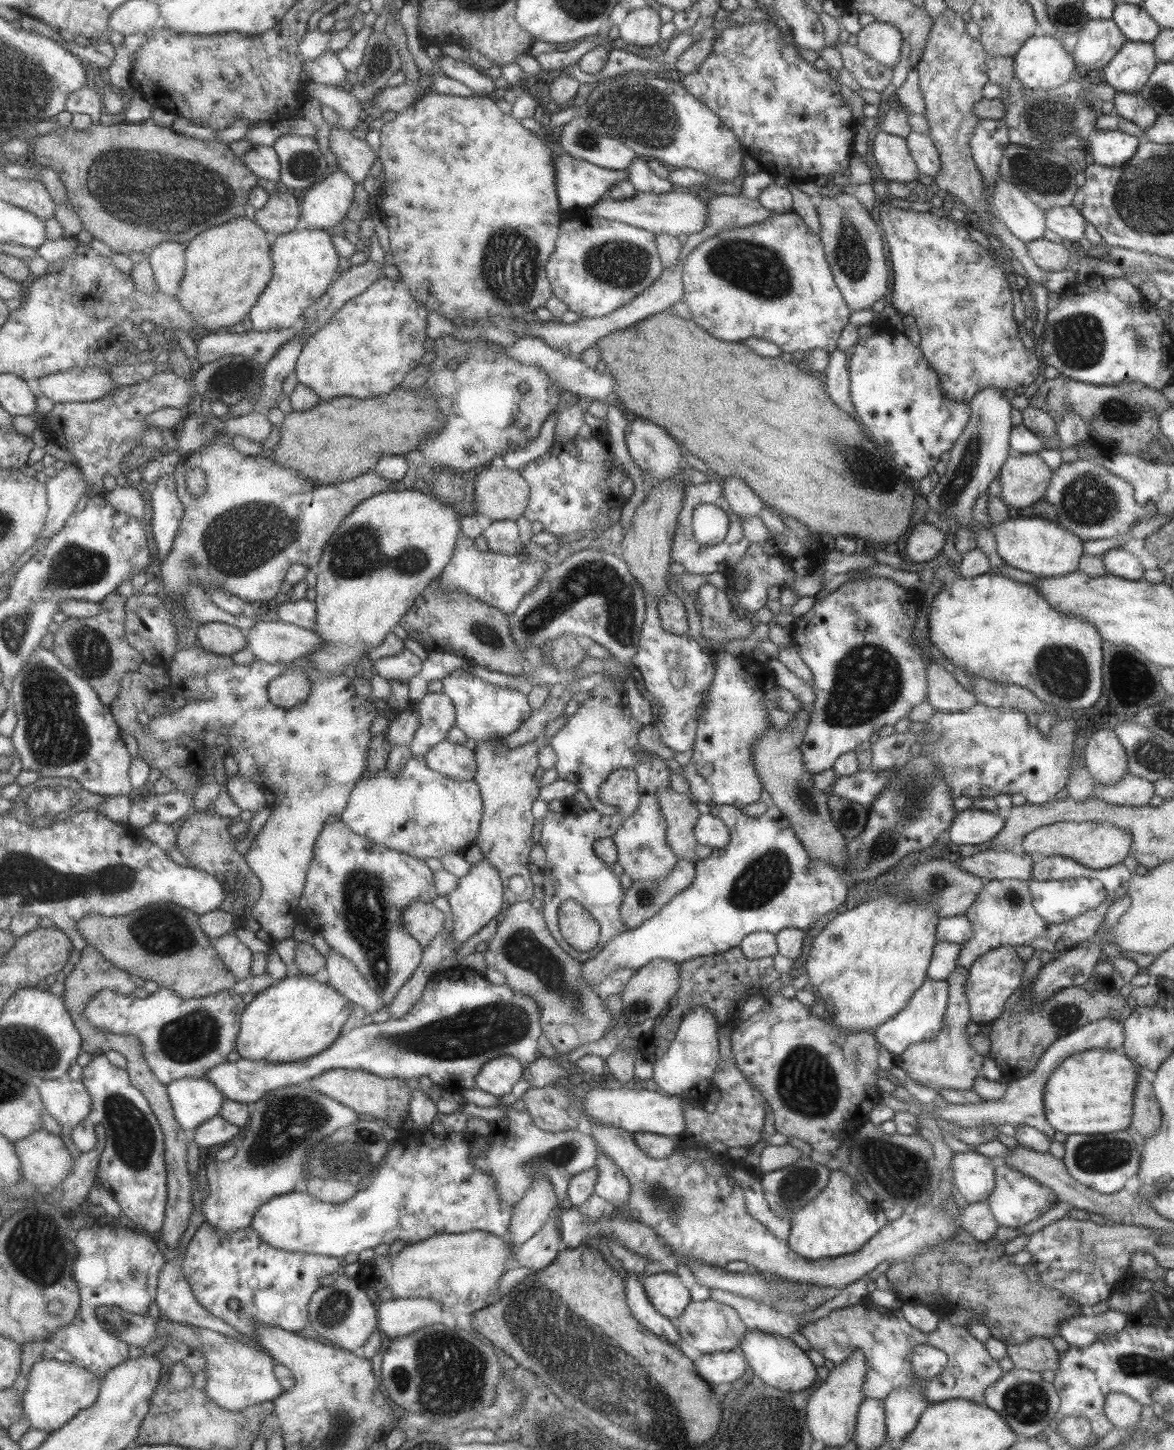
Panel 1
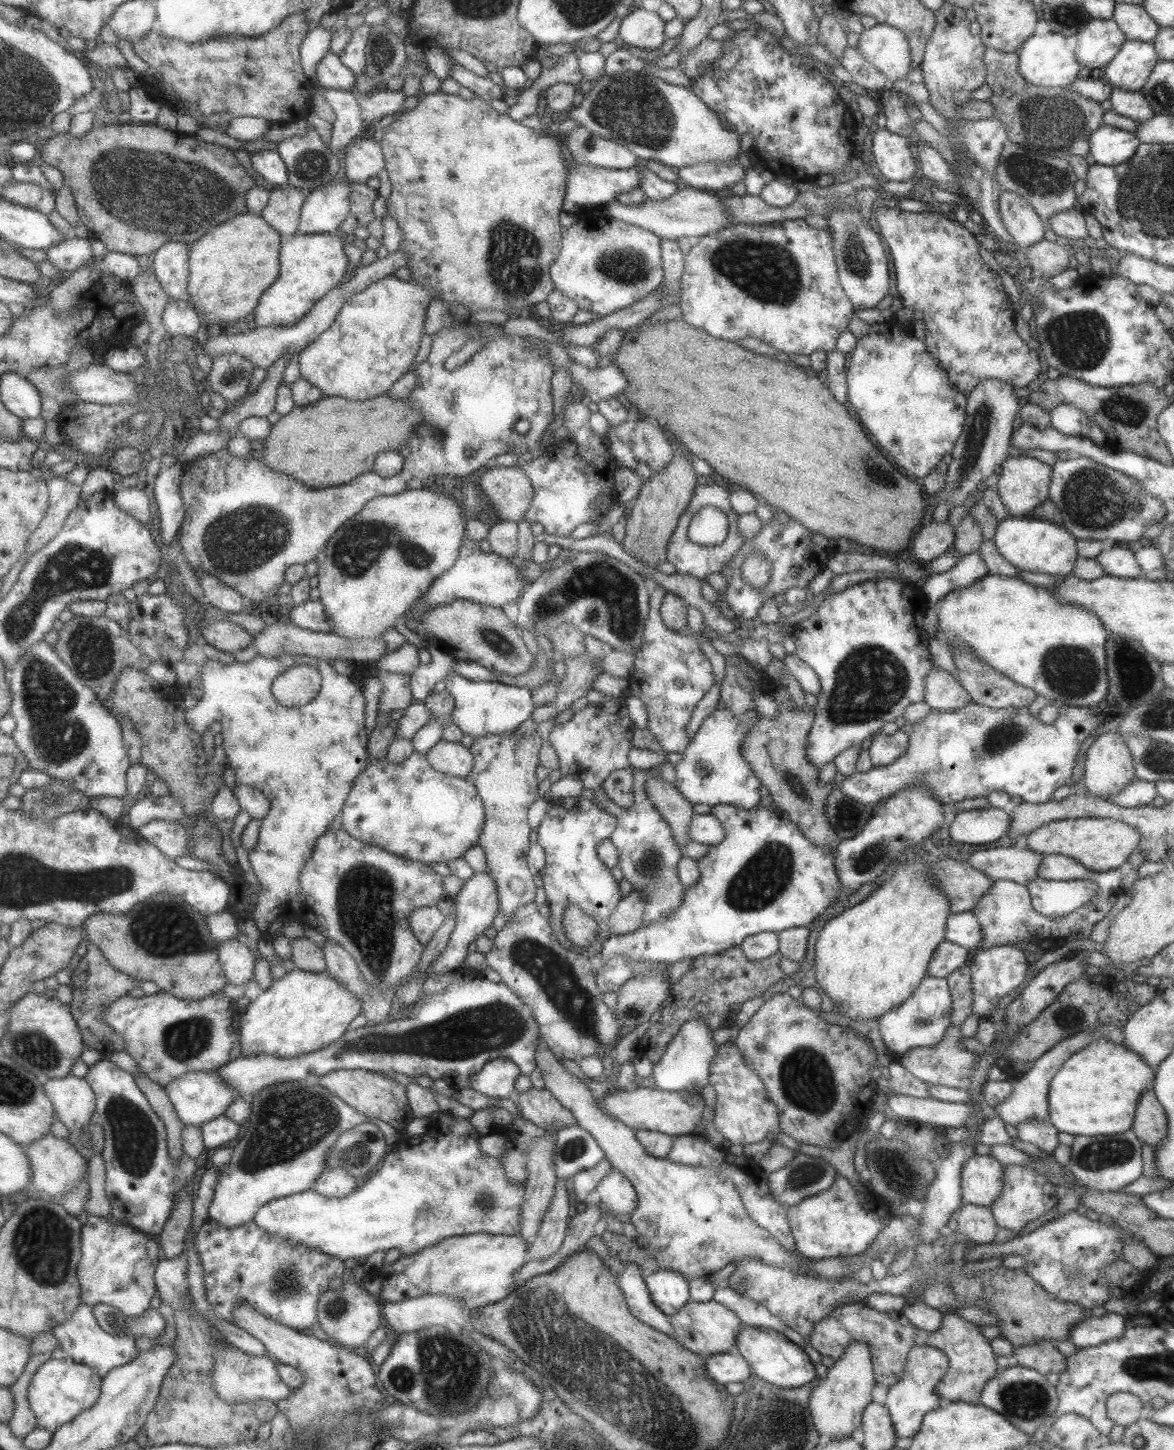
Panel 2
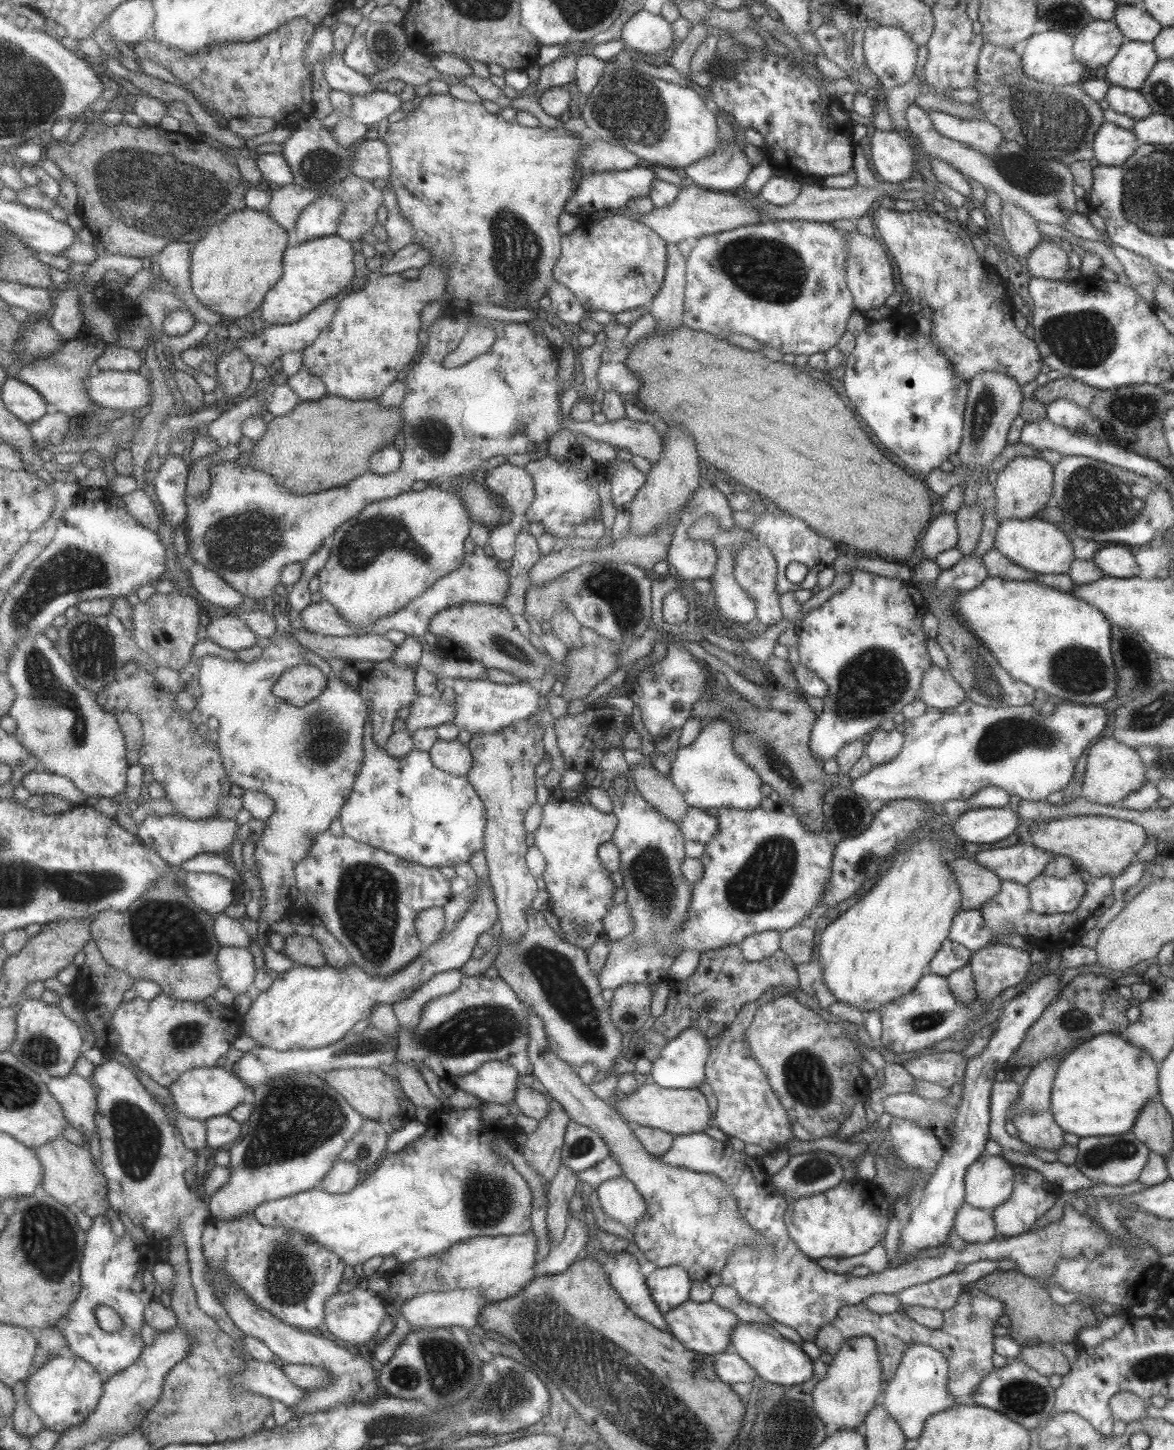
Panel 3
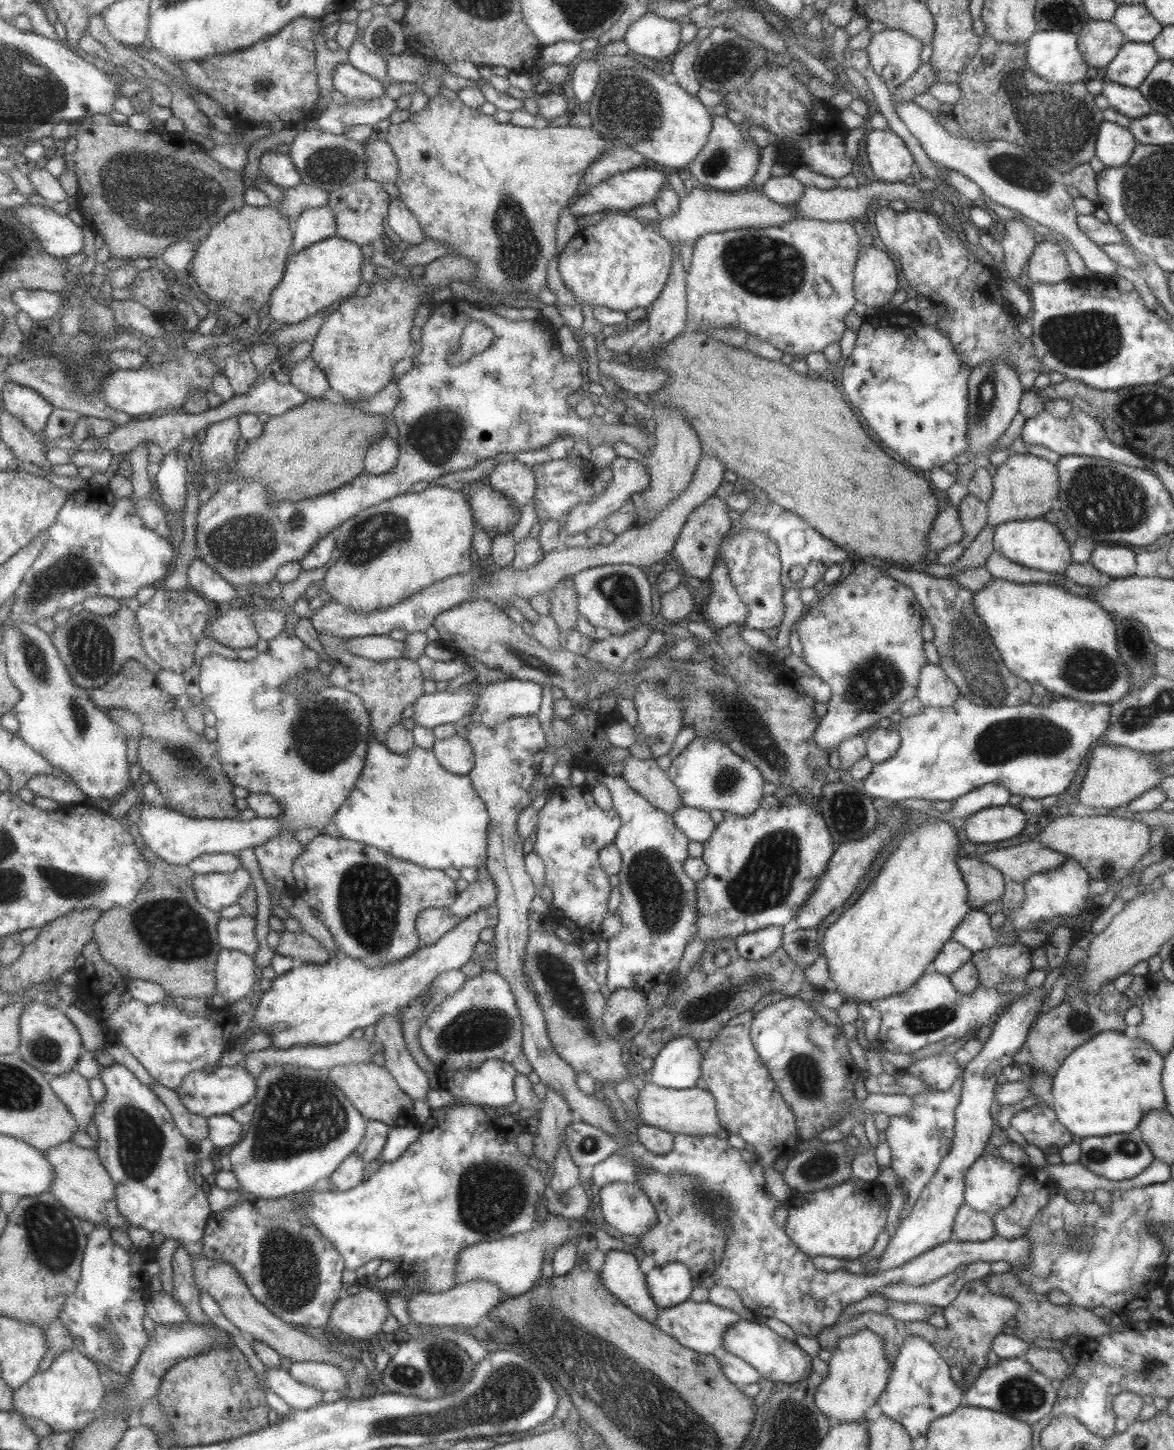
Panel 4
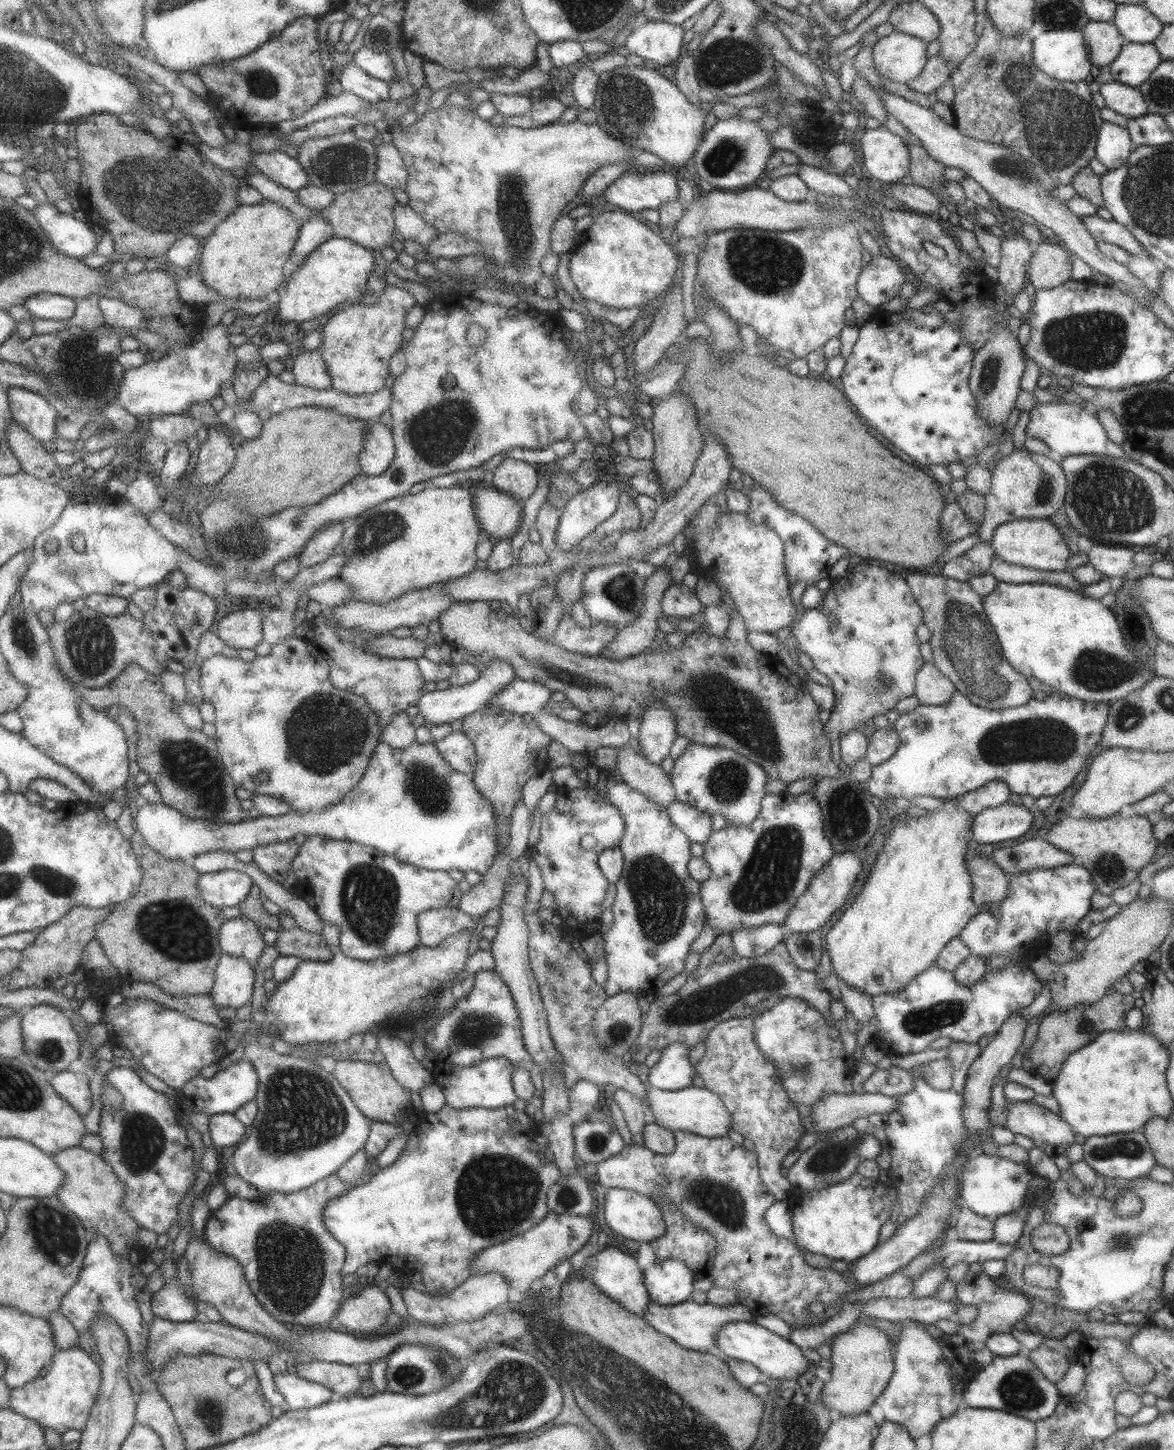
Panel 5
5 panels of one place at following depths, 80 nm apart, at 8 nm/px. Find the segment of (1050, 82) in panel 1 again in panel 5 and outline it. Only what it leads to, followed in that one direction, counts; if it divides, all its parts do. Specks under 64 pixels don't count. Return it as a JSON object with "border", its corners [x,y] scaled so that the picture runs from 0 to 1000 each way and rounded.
{"border":[[[899,20],[888,21],[879,28],[878,32],[878,43],[880,46],[895,54],[915,57],[917,55],[922,55],[928,51],[930,44],[926,40],[922,22],[919,21]]]}

